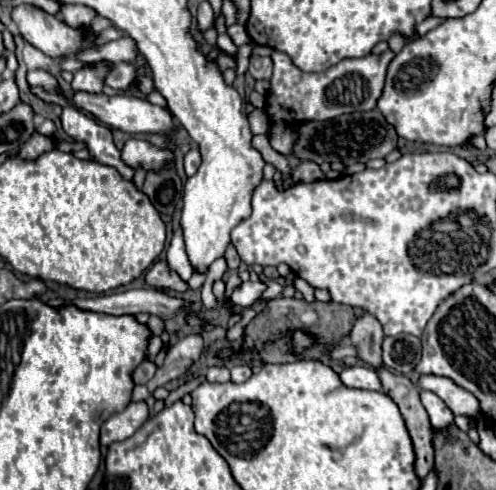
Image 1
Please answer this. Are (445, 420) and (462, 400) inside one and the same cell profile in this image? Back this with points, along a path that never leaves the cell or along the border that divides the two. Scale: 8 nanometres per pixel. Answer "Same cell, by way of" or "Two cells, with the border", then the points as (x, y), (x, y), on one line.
Two cells, with the border (419, 388), (436, 393), (455, 416)

